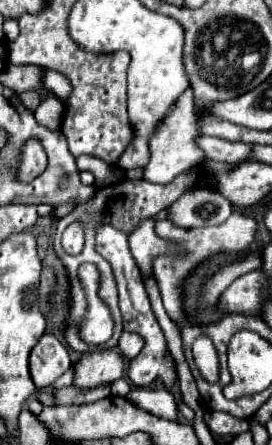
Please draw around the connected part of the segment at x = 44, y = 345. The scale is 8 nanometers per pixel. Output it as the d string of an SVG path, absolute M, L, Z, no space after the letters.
M43 335L37 347L31 351L29 369L35 387L51 385L69 369L69 353L55 335Z

